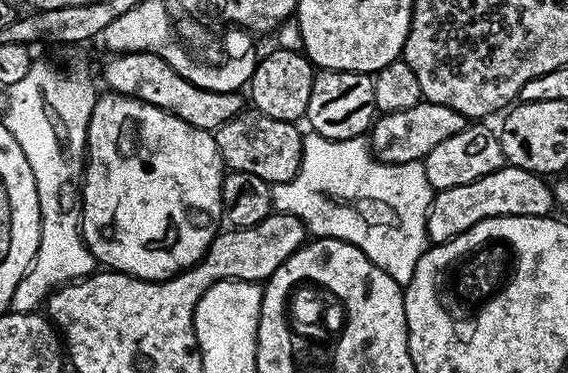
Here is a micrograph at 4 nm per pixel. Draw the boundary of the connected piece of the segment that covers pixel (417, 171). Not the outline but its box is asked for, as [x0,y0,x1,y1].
[273,131,435,287]

